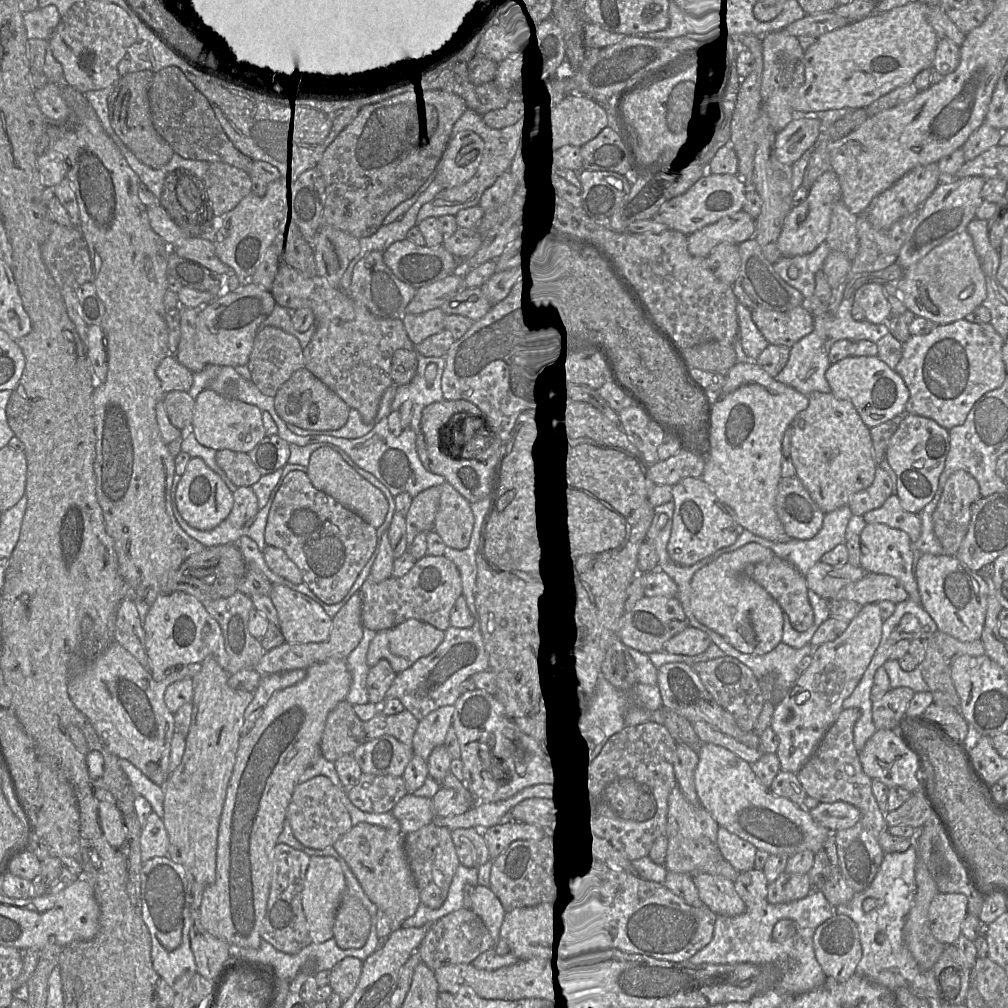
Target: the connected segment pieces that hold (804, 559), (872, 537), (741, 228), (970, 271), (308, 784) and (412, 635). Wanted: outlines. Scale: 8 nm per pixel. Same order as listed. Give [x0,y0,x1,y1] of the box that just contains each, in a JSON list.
[[749,505,852,576],[860,523,921,604],[688,210,755,258],[895,230,987,325],[286,776,353,849],[366,619,444,674]]

